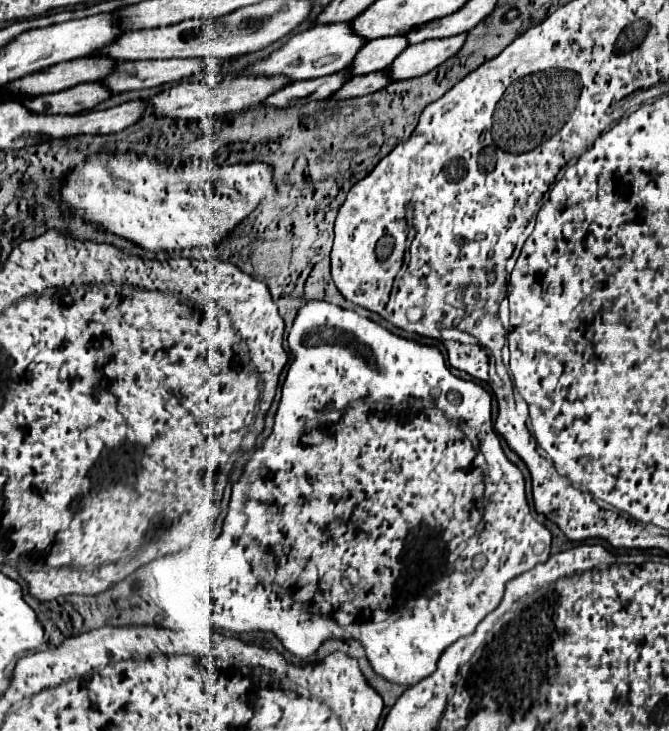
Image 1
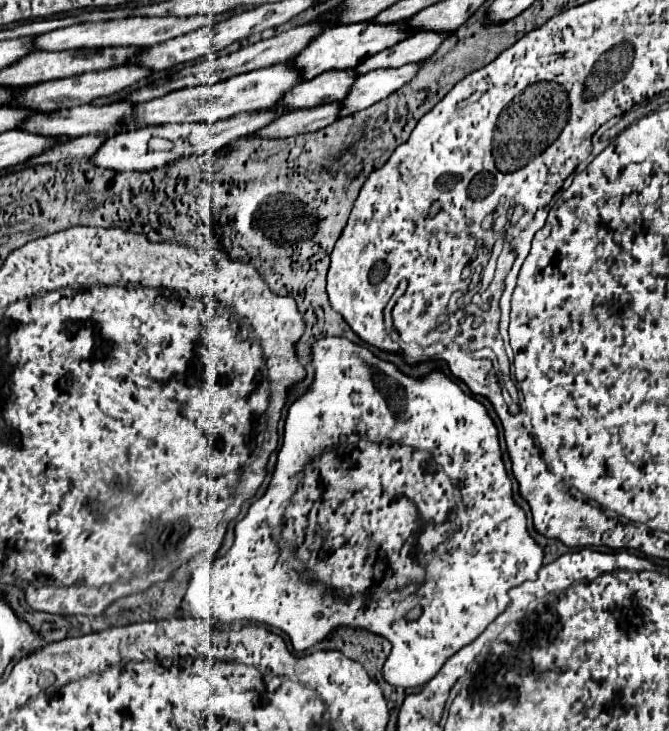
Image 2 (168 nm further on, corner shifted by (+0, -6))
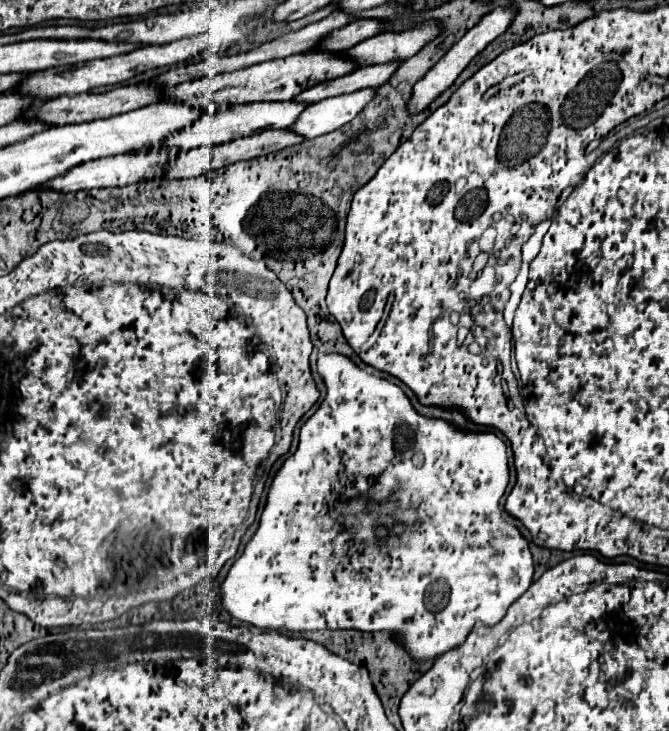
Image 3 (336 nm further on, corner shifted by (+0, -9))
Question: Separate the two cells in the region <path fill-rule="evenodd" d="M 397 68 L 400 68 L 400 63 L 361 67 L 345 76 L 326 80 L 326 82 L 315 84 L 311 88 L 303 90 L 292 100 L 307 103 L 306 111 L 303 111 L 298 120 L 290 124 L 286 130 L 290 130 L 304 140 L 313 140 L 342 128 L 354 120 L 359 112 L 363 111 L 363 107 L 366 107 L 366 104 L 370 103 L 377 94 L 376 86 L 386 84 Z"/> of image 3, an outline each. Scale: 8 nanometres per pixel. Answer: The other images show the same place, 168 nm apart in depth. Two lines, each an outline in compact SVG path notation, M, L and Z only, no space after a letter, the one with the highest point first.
M400 63L361 67L345 76L315 84L315 86L303 90L292 100L311 105L323 99L357 92L364 88L376 88L376 86L386 84L397 68L400 68Z
M364 88L307 105L306 111L303 111L298 120L290 124L286 130L304 140L330 134L354 120L376 94L376 88Z

